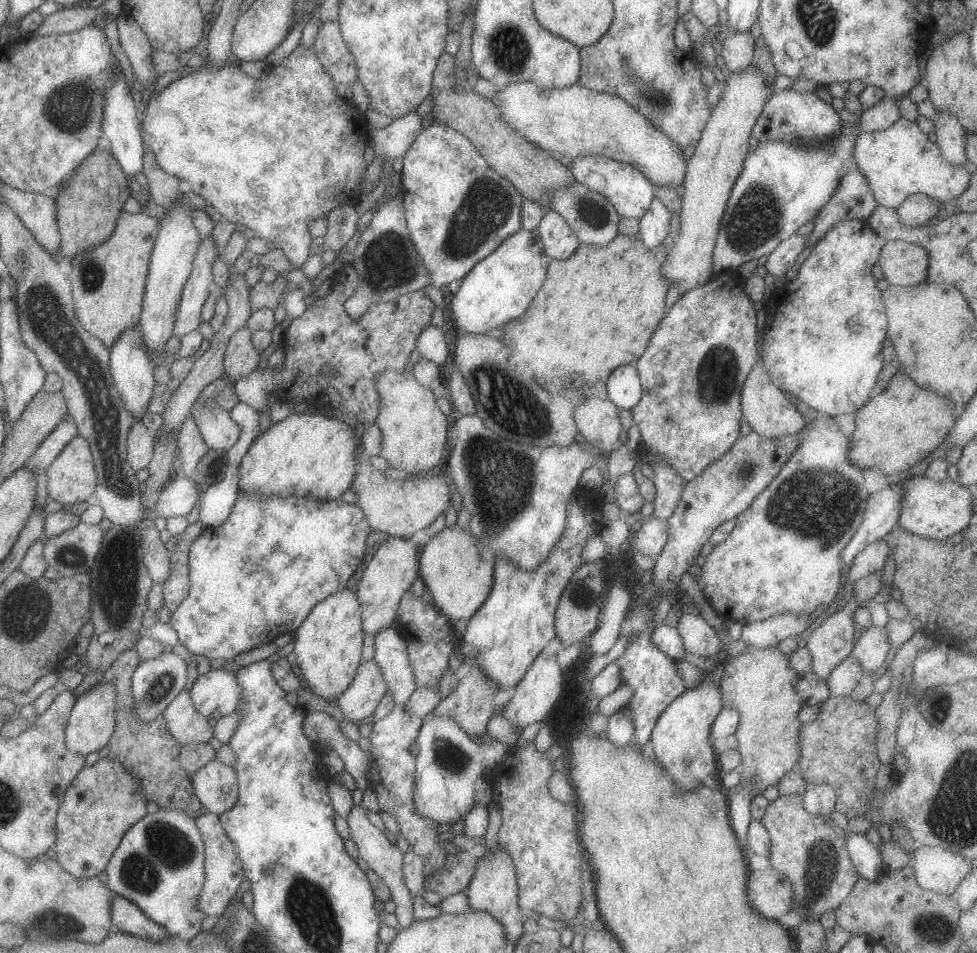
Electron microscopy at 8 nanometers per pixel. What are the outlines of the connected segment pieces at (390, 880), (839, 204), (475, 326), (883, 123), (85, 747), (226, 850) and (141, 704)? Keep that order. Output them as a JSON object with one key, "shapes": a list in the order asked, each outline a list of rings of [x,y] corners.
{"shapes":[[[[356,804],[351,811],[351,814],[346,818],[348,827],[350,827],[351,840],[356,844],[359,851],[359,856],[364,859],[369,868],[381,879],[384,880],[386,886],[390,890],[394,904],[396,905],[395,916],[399,921],[399,926],[396,930],[405,929],[410,926],[414,919],[412,904],[413,898],[410,895],[406,882],[401,871],[403,866],[403,854],[397,848],[396,843],[390,842],[382,831],[382,828],[374,825],[366,817],[364,808],[360,804]]],[[[856,168],[848,170],[837,183],[832,198],[813,219],[815,226],[804,247],[815,246],[826,231],[842,220],[867,221],[877,206],[866,178]]],[[[521,229],[508,236],[462,279],[462,286],[452,300],[457,340],[460,332],[486,335],[493,328],[523,316],[532,298],[544,285],[550,262],[536,232]]],[[[886,94],[879,102],[864,110],[860,116],[860,130],[868,133],[887,130],[901,118],[898,99]]],[[[98,684],[77,698],[72,713],[68,716],[65,727],[65,744],[67,750],[74,755],[87,757],[94,752],[99,753],[110,743],[114,730],[116,709],[116,692],[112,684]]],[[[207,813],[195,819],[205,845],[205,884],[197,901],[197,910],[202,915],[221,917],[234,899],[242,882],[243,869],[238,861],[235,847],[222,828],[219,816]]],[[[163,653],[150,661],[140,662],[131,678],[135,713],[142,721],[154,721],[166,711],[174,698],[184,691],[186,684],[188,684],[187,661],[175,653]]]]}

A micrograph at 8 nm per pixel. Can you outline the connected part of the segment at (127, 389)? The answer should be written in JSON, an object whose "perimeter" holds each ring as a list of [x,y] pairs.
{"perimeter":[[[139,324],[136,329],[125,331],[118,338],[118,341],[109,349],[111,351],[110,371],[118,390],[122,405],[129,411],[135,422],[140,421],[149,412],[149,403],[153,392],[158,389],[154,379],[154,366],[149,353],[143,346],[141,335],[139,334]]]}

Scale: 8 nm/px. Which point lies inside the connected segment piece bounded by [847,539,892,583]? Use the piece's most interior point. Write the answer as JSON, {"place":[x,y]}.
{"place":[874,556]}

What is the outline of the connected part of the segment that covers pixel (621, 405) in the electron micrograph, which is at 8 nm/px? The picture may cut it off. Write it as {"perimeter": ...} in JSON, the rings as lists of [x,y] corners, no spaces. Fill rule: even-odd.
{"perimeter":[[[636,363],[616,368],[608,380],[608,398],[618,409],[632,410],[642,399],[643,387]]]}

